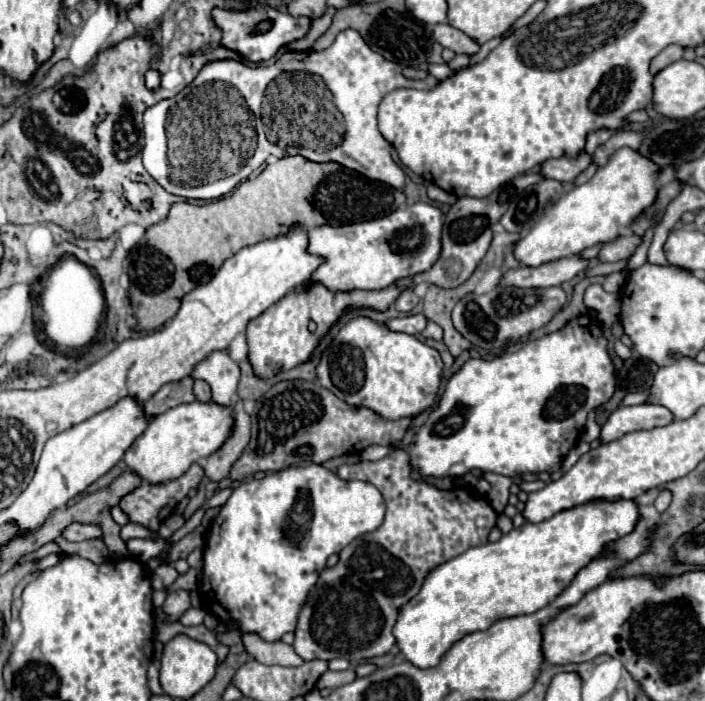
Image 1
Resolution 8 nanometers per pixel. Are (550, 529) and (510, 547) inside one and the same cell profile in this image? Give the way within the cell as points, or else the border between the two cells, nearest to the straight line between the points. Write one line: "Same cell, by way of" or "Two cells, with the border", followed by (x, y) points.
Same cell, by way of (530, 546)

